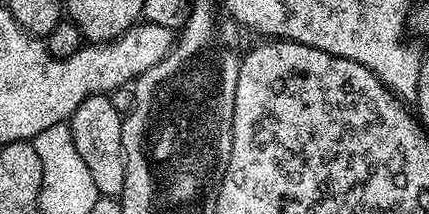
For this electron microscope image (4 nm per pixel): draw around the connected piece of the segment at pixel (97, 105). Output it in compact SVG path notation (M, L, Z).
M106 94L89 96L74 111L68 123L72 130L72 138L76 150L80 150L80 158L92 170L92 182L96 182L96 190L103 197L121 197L126 173L126 159L124 158L124 142L122 141L123 113L118 113L116 105Z

